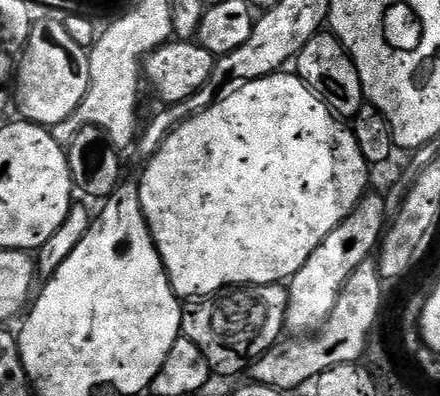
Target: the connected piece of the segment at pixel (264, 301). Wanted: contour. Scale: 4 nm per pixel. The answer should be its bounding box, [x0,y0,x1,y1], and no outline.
[182,283,287,377]

